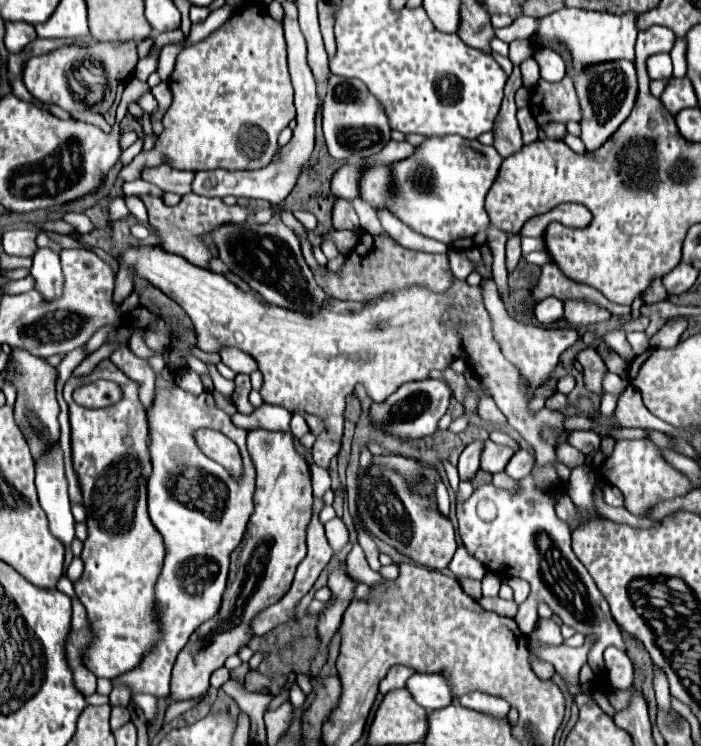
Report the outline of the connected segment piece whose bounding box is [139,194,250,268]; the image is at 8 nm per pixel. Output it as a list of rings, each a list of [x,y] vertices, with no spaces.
[[[186,194],[186,196],[182,196],[178,206],[166,206],[162,198],[158,198],[158,196],[143,195],[139,197],[147,208],[150,226],[162,238],[162,248],[168,250],[168,252],[180,254],[188,262],[192,262],[194,266],[202,266],[202,268],[208,268],[210,252],[198,240],[198,236],[210,232],[212,228],[216,228],[220,224],[228,224],[228,222],[242,224],[250,216],[250,208],[238,206],[238,204],[236,206],[226,206],[222,202],[222,198],[206,198],[206,196],[198,196],[198,194]]]

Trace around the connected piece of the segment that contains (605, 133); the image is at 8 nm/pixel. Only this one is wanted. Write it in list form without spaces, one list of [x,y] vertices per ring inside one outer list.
[[[534,34],[534,42],[540,48],[548,48],[548,50],[558,52],[564,58],[566,74],[574,80],[576,94],[580,98],[580,108],[582,108],[582,120],[580,120],[582,134],[580,136],[582,136],[582,142],[584,142],[586,150],[590,150],[590,152],[600,148],[616,132],[616,128],[628,118],[628,114],[634,108],[634,100],[636,100],[636,94],[638,94],[634,62],[614,60],[614,62],[592,64],[592,66],[586,66],[582,70],[576,70],[566,44],[562,44],[560,40],[542,40],[538,34]]]

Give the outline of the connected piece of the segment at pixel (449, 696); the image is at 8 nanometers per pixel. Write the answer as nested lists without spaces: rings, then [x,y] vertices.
[[[416,674],[408,680],[406,688],[414,696],[414,700],[420,706],[424,706],[428,712],[446,708],[454,700],[450,682],[438,674]]]

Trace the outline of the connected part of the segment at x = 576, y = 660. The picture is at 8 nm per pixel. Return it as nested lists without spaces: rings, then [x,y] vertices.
[[[586,636],[586,642],[580,648],[570,646],[534,646],[530,644],[530,652],[534,652],[538,658],[550,662],[560,676],[564,676],[570,684],[576,684],[580,668],[588,662],[588,652],[594,646],[596,636]]]

